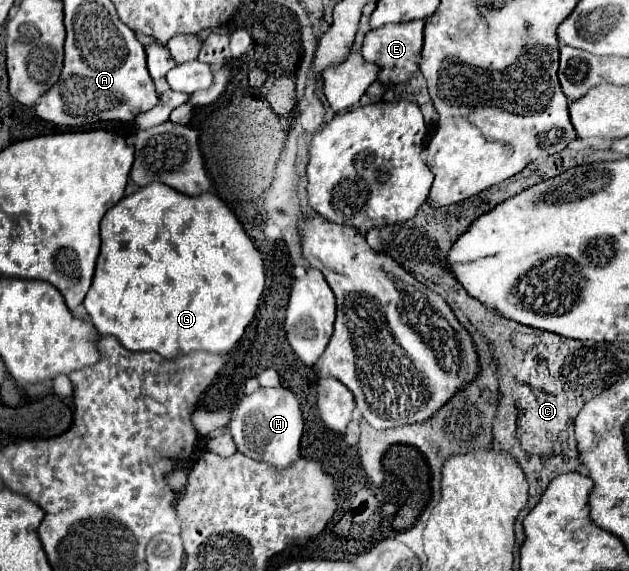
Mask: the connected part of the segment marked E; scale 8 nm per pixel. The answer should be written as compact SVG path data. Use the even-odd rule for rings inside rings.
M416 19L414 23L396 23L396 25L386 25L380 29L372 29L362 45L362 55L366 61L374 61L382 67L380 71L380 81L384 85L398 85L402 81L408 81L412 73L418 71L418 61L420 61L420 51L424 43L424 23L426 19Z

